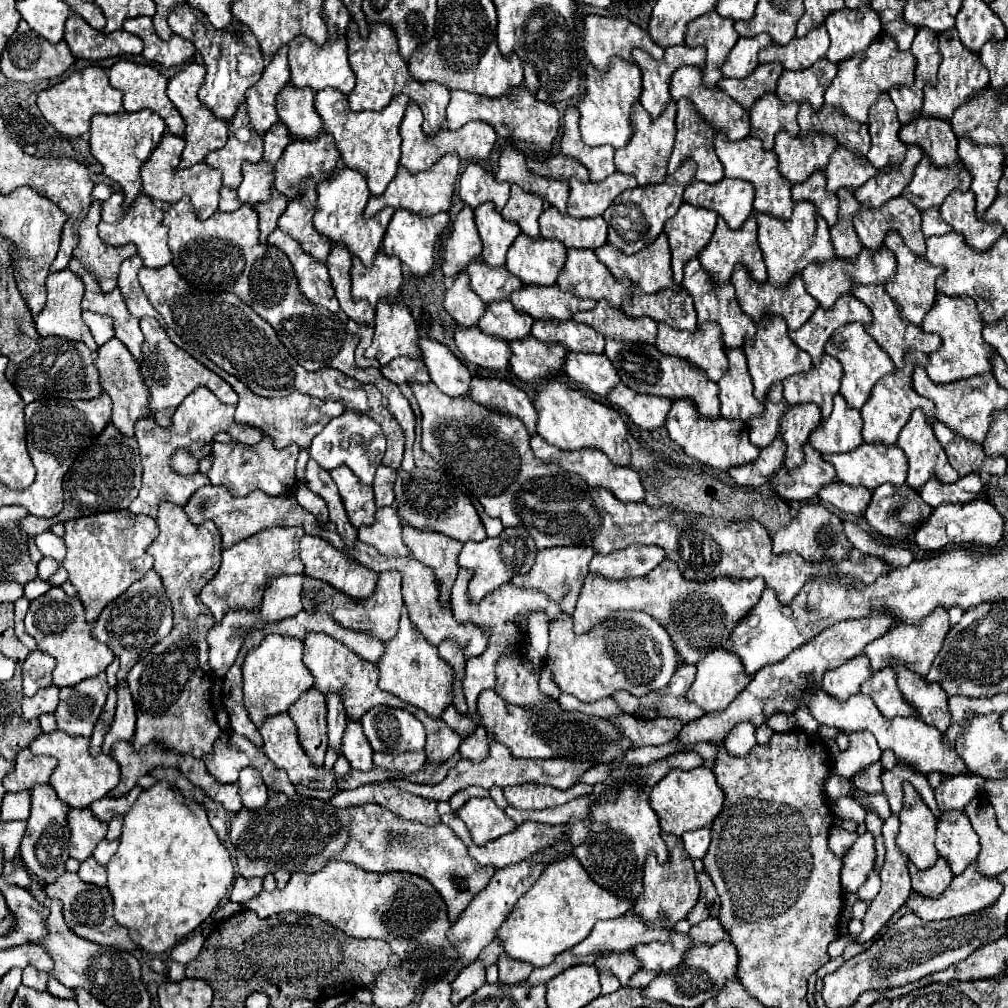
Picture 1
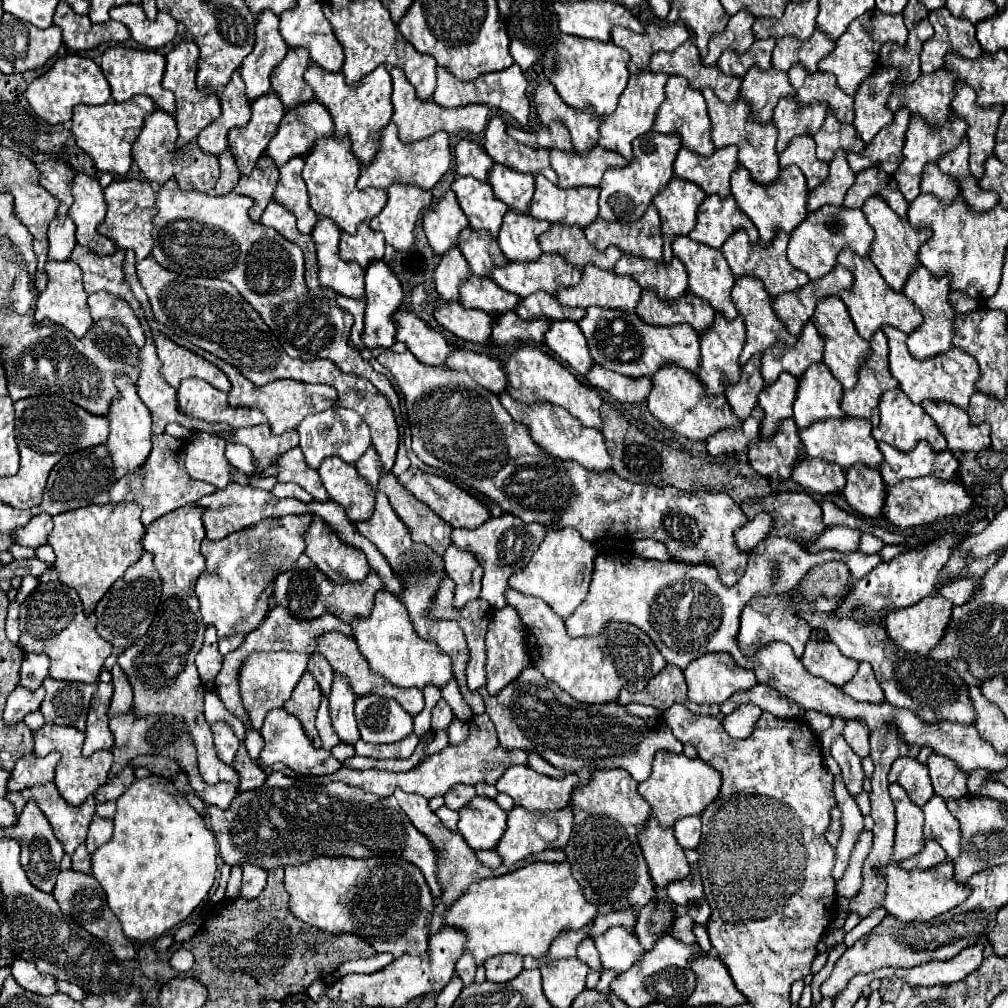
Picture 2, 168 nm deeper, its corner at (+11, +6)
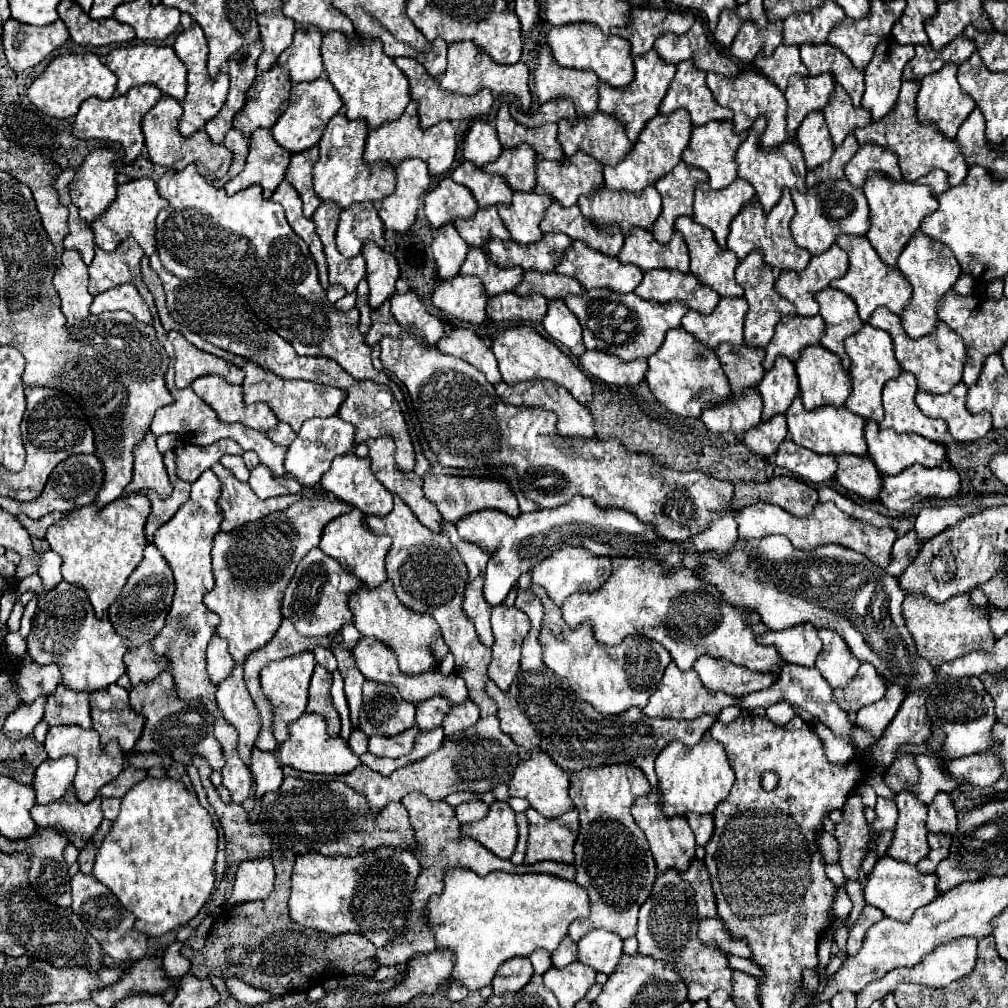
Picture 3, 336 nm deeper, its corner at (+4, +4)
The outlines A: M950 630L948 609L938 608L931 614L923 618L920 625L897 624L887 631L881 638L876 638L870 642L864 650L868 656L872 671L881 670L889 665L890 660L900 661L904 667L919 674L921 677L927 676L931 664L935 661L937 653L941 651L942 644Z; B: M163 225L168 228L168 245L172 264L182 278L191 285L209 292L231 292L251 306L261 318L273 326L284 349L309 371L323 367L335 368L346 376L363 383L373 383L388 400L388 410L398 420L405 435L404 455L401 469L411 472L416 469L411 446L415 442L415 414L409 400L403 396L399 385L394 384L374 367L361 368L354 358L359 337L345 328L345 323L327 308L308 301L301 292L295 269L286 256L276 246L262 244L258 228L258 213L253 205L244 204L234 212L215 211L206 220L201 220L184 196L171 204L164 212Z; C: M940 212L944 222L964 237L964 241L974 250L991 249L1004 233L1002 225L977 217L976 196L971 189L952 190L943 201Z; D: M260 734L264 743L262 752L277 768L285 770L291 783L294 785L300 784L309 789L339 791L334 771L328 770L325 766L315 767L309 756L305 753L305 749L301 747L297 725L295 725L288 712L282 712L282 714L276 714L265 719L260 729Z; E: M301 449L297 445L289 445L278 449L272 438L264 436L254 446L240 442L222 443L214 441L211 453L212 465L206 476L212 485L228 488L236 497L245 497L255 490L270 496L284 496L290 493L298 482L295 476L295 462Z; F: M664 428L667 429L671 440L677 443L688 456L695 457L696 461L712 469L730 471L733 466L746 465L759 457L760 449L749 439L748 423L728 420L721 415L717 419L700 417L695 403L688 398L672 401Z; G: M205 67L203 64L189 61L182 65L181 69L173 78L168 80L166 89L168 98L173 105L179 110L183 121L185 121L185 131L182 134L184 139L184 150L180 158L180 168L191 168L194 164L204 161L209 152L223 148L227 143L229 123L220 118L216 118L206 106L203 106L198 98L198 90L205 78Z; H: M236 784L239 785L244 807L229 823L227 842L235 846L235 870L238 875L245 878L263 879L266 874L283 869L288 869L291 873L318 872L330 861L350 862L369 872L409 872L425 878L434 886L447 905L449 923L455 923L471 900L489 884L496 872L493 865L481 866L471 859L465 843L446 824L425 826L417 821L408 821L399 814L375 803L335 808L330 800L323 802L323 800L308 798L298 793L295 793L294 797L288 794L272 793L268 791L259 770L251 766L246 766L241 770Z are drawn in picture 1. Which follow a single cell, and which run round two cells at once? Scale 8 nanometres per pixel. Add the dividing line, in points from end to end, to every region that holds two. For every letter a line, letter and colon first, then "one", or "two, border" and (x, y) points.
A: one
B: one
C: one
D: one
E: one
F: one
G: one
H: two, border (269, 792), (266, 795), (265, 802), (257, 808), (249, 809), (243, 807)

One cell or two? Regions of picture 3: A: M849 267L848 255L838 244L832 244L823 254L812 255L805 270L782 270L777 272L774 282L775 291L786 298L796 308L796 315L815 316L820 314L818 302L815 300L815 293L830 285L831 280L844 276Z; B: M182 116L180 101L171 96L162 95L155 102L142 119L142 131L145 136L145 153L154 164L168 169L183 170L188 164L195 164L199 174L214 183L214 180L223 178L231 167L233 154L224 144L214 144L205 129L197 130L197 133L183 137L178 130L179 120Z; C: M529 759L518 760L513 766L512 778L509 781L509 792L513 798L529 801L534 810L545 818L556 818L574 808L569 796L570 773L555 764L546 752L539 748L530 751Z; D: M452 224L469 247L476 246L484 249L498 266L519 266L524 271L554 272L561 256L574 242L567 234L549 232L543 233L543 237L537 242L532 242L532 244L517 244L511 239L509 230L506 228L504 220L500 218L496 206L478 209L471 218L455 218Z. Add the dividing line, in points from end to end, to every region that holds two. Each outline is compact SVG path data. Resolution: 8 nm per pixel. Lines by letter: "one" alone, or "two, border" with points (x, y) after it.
A: one
B: one
C: one
D: two, border (510, 239), (492, 238), (486, 244), (486, 249)

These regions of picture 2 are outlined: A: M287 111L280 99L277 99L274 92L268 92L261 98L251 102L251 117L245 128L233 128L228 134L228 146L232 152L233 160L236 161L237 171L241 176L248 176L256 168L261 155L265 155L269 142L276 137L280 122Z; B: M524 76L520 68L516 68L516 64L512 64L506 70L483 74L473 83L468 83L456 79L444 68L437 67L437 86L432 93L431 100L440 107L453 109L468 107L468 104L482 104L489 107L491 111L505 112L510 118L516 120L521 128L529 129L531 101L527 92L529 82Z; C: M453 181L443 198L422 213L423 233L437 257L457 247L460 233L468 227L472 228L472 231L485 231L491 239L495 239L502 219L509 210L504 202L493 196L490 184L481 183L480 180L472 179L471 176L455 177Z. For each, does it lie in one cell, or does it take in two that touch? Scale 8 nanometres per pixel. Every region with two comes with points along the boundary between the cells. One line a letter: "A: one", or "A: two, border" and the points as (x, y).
A: one
B: one
C: two, border (450, 189), (454, 192), (459, 207), (468, 220), (469, 226)

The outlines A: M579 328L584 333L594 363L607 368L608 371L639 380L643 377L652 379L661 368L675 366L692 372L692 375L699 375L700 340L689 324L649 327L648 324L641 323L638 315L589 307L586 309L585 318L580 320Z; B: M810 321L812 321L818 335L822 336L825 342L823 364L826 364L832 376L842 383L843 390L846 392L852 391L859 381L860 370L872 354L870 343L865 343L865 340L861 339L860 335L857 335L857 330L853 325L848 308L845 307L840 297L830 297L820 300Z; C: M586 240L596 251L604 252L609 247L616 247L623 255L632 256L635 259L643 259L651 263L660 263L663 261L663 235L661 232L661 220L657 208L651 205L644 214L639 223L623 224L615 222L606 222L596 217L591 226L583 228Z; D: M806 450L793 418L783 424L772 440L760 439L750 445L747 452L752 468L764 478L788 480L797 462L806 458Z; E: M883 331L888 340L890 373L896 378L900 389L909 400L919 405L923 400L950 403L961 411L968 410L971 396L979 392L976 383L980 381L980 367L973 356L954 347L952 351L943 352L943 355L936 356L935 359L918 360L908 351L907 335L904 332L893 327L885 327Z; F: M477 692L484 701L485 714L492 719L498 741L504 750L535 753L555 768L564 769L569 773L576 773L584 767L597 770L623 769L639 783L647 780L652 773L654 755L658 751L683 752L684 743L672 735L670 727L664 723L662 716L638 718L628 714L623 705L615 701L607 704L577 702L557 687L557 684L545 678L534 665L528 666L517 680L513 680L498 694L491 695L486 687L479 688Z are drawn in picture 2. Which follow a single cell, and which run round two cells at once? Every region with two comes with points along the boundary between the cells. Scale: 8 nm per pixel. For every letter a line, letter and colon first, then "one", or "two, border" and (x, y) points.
A: one
B: one
C: one
D: one
E: one
F: one

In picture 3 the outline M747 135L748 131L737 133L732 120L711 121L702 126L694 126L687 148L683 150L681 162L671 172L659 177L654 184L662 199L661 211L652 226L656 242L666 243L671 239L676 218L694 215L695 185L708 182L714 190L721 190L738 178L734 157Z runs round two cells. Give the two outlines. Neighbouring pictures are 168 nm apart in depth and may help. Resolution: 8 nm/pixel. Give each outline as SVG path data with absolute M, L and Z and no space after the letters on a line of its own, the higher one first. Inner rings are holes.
M732 120L711 121L694 126L687 148L683 150L682 160L691 166L701 168L708 177L708 183L714 190L721 190L738 178L735 153L740 144L746 140L748 131L737 133Z
M682 159L671 172L659 177L654 185L661 195L662 208L652 226L656 242L666 243L671 239L676 218L694 215L695 185L707 181L704 170Z

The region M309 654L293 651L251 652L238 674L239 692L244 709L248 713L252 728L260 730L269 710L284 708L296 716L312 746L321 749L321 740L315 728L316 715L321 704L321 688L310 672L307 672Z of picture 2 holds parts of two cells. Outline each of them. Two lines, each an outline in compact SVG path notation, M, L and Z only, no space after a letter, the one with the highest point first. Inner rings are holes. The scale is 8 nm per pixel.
M293 651L251 652L244 661L238 674L239 692L244 709L248 713L252 728L260 730L264 717L269 710L282 708L290 699L292 691L307 672L309 654Z
M305 672L292 691L290 699L283 705L284 710L300 720L304 733L317 749L321 749L321 740L315 728L315 721L321 698L323 695L320 685L310 672Z

